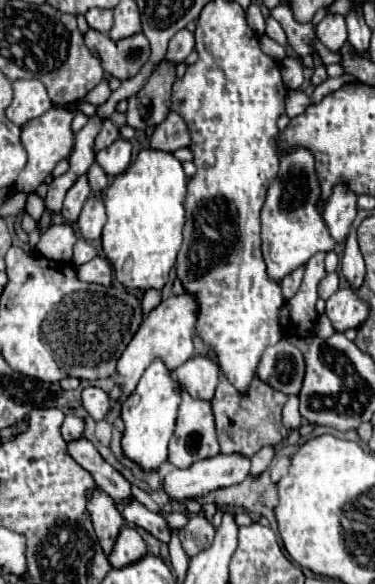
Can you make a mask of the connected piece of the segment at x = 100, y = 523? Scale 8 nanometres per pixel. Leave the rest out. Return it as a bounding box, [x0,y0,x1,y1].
[89,489,123,555]

